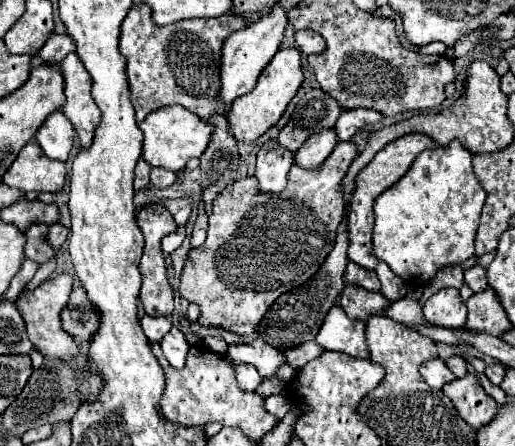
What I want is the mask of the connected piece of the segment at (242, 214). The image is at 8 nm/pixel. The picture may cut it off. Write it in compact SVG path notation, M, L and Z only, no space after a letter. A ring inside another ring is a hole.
M353 141L337 143L321 167L307 171L293 165L289 171L289 183L281 193L261 193L261 189L257 189L257 179L247 177L239 179L231 189L225 189L215 197L213 211L209 215L207 239L201 247L189 251L179 277L181 297L189 303L199 305L201 315L197 323L201 327L221 327L237 335L253 335L265 311L279 295L305 283L319 271L325 257L335 245L337 227L343 219L347 203L341 191L341 183L355 157L357 145Z

